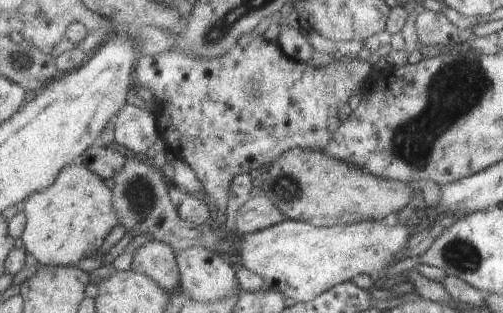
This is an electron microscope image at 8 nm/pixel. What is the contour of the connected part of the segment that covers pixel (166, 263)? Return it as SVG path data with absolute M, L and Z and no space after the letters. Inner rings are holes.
M151 241L134 253L133 269L155 278L168 292L182 286L182 266L171 244Z

